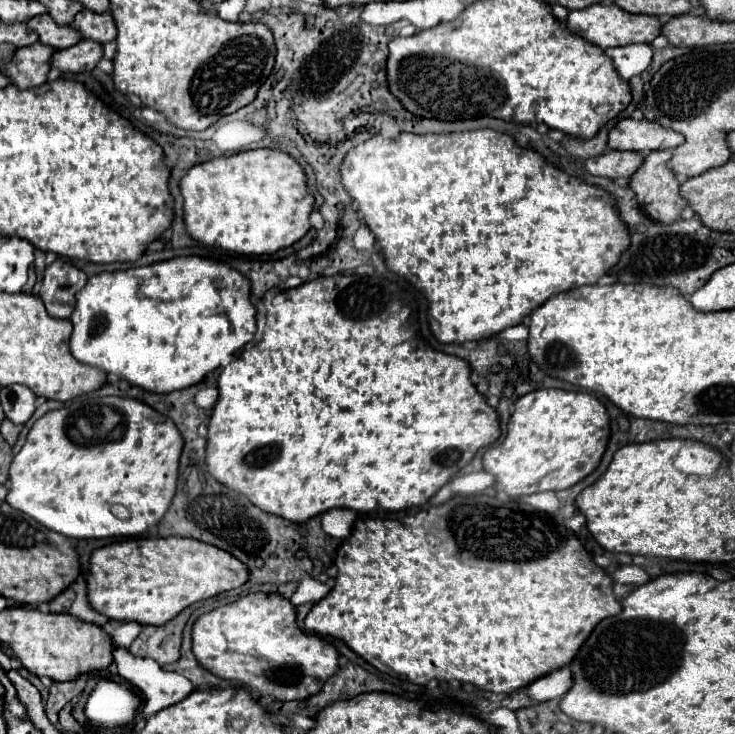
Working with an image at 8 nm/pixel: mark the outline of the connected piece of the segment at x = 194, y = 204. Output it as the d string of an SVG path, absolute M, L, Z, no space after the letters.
M272 148L244 150L232 156L212 158L196 164L180 180L184 196L184 222L190 236L206 246L218 246L238 254L272 254L298 242L310 230L310 214L314 210L314 196L308 192L306 174L300 164L286 152Z

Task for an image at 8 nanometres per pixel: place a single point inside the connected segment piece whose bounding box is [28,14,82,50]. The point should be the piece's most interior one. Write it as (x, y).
(59, 37)

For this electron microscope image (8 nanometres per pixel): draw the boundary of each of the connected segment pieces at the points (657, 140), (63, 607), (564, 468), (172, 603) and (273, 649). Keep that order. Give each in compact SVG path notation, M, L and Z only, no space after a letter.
M624 118L610 130L608 148L612 150L634 150L634 152L650 152L662 148L676 148L684 142L680 132L668 130L650 120L634 120Z
M68 588L68 590L64 590L60 596L56 596L56 598L50 602L50 610L52 610L52 612L66 612L66 610L72 606L74 598L76 598L74 590Z
M542 388L518 398L508 424L508 436L502 444L488 448L484 454L484 470L496 478L496 490L502 490L510 496L526 496L544 490L566 490L598 468L602 454L606 452L608 438L610 416L606 412L606 406L596 396L588 392Z
M182 536L132 538L94 550L88 570L88 602L108 618L158 626L176 618L190 604L246 582L248 566L212 544Z
M248 594L240 598L238 602L226 604L222 608L212 610L210 614L204 614L196 620L192 630L192 652L198 658L198 662L210 670L212 674L236 680L248 690L258 690L262 694L274 694L274 698L288 702L288 700L302 700L312 694L318 694L324 686L324 682L338 670L338 650L328 640L308 634L300 630L296 622L296 608L294 604L280 596L280 594Z

